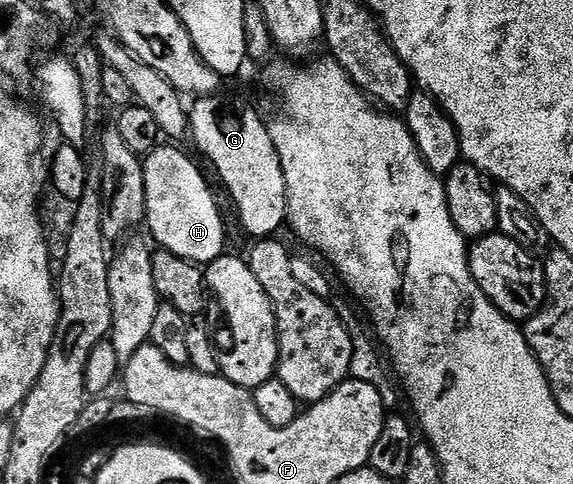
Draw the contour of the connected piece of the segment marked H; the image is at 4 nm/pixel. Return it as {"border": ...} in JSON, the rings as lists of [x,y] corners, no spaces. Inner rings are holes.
{"border":[[[157,145],[151,152],[143,156],[142,162],[144,164],[144,176],[146,177],[146,227],[152,230],[152,235],[157,239],[159,246],[163,250],[174,253],[178,257],[190,260],[191,263],[199,263],[201,265],[207,265],[213,263],[214,260],[220,258],[225,254],[226,247],[224,247],[224,219],[220,216],[220,207],[216,204],[216,199],[212,196],[212,191],[208,188],[208,183],[204,180],[204,175],[200,172],[200,167],[187,155],[184,151],[179,151],[179,146],[176,145]]]}

